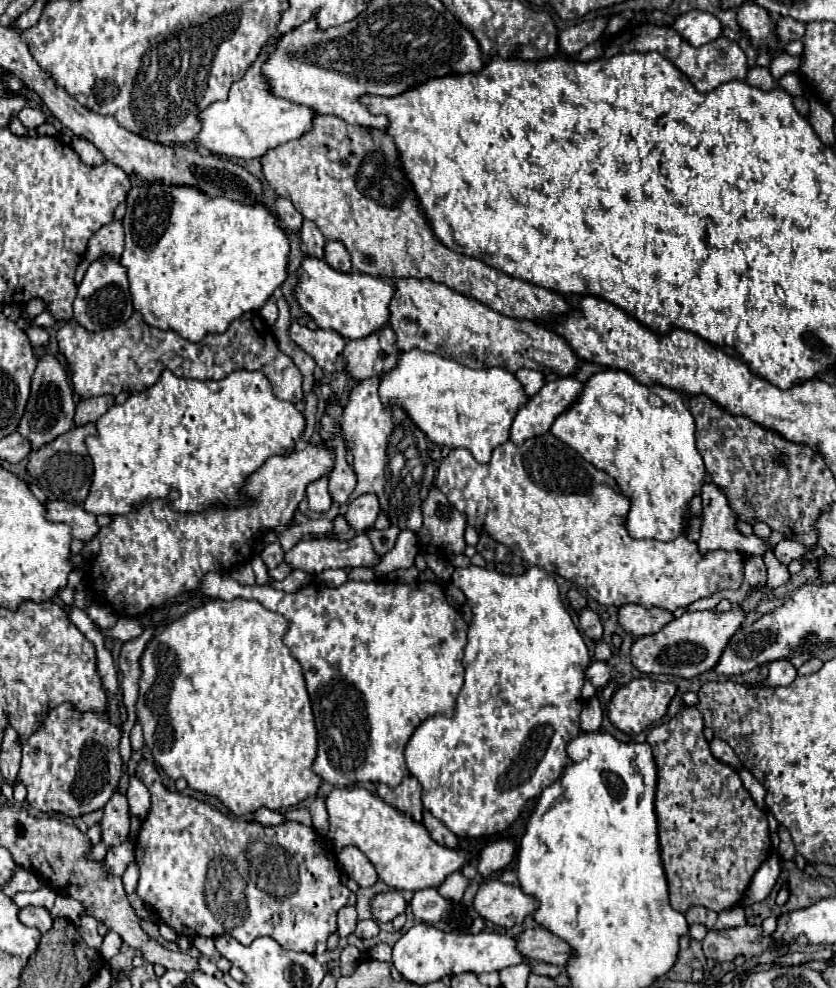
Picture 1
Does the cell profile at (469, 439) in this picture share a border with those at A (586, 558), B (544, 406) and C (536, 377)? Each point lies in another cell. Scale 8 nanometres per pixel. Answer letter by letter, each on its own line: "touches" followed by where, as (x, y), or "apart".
A: touches (474, 457)
B: touches (515, 416)
C: touches (520, 385)

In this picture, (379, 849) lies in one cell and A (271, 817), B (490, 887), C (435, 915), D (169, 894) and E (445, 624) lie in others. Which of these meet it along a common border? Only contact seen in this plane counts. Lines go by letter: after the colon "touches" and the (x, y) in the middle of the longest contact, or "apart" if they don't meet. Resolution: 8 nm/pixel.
A: apart
B: apart
C: touches (425, 888)
D: touches (330, 844)
E: touches (346, 786)

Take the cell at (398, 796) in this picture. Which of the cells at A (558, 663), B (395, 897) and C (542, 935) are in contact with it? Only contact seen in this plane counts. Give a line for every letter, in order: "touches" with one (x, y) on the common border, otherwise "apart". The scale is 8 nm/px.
A: touches (421, 789)
B: apart
C: apart

